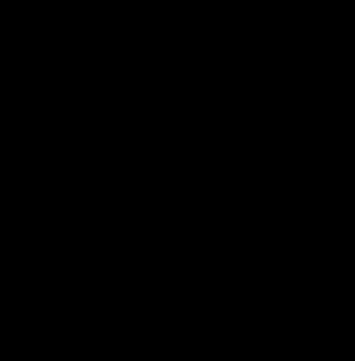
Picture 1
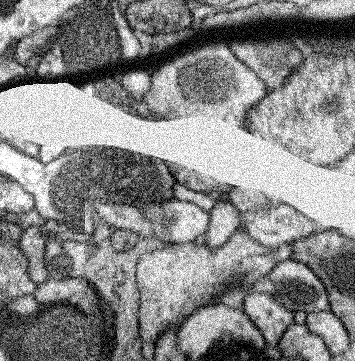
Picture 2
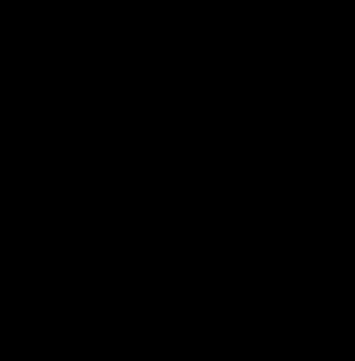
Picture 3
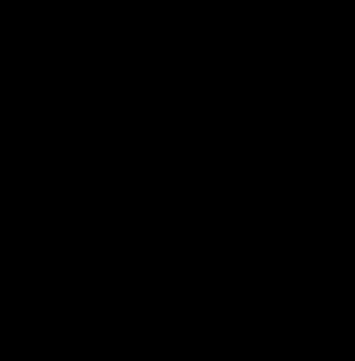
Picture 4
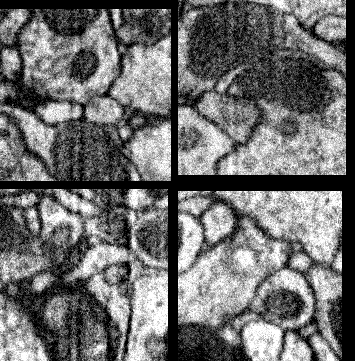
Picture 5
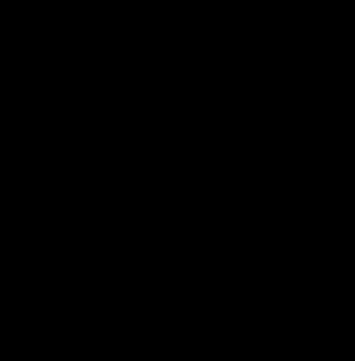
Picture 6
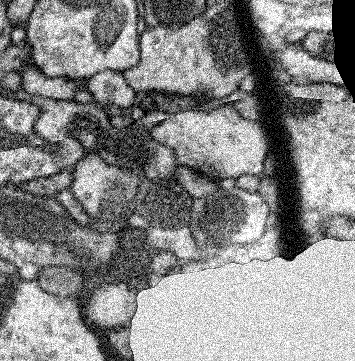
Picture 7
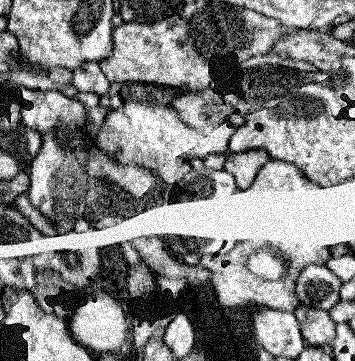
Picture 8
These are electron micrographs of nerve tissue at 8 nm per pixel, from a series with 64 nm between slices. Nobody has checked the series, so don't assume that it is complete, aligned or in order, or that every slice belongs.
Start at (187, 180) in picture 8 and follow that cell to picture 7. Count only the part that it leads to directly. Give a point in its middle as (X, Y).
(233, 217)

